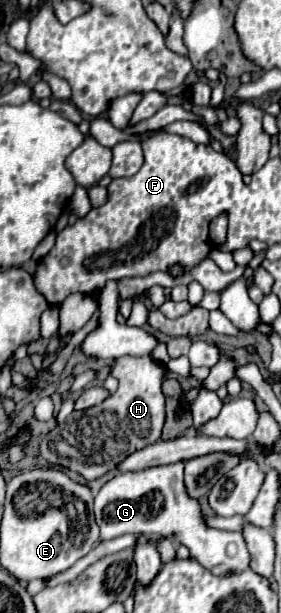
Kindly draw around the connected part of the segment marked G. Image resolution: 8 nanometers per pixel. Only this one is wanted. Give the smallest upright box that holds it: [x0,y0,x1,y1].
[96,462,248,574]

